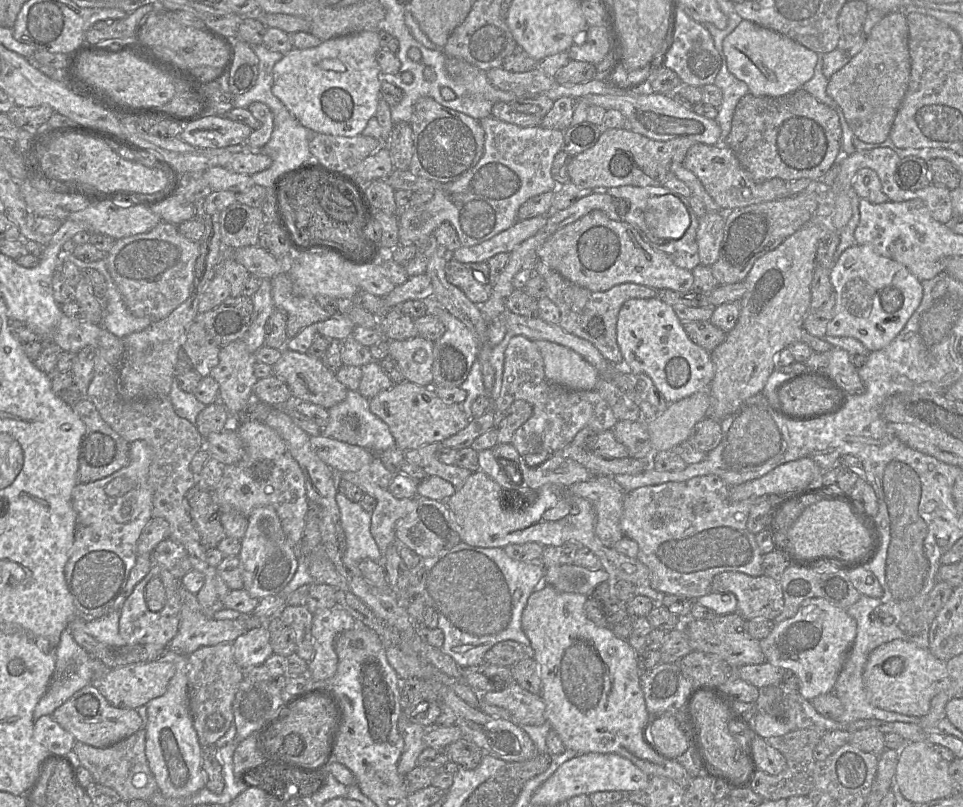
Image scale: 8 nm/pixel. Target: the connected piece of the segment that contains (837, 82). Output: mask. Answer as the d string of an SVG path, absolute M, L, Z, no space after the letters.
M893 12L874 27L862 50L832 75L827 94L840 106L853 134L862 142L879 144L888 139L910 81L907 16Z

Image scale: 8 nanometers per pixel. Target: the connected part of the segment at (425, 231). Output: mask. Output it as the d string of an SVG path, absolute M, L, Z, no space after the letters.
M492 116L479 122L485 132L481 159L458 180L439 184L429 202L398 210L399 244L414 244L432 237L439 225L449 222L463 247L478 245L514 225L520 206L529 198L557 189L551 167L555 155L562 150L563 131L520 127Z

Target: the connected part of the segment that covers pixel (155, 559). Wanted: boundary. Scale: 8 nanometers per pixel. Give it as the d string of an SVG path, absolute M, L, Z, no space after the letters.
M170 538L162 540L155 547L152 552L152 564L163 566L180 581L193 569L185 548Z

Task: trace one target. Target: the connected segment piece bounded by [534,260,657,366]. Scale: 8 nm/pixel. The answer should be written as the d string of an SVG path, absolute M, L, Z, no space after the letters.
M541 260L535 263L534 274L544 279L547 285L546 297L559 309L558 325L567 333L589 341L612 365L623 366L623 357L616 341L616 325L621 306L629 299L655 298L657 290L635 283L623 283L605 292L593 292L570 282Z

